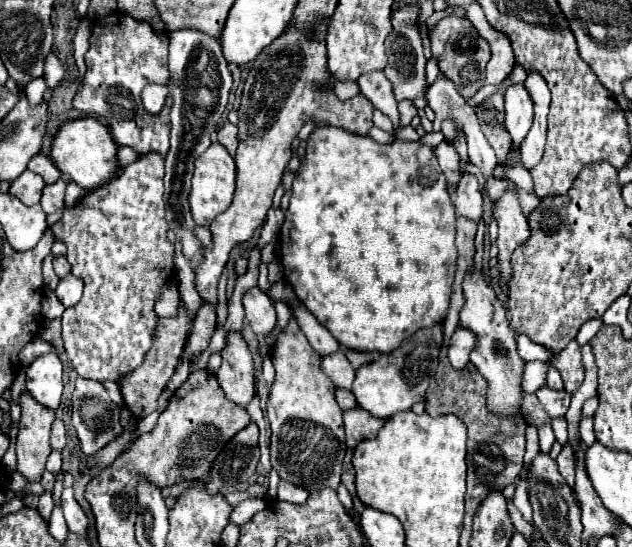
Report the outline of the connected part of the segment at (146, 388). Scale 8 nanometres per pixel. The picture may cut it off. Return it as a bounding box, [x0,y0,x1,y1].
[120,304,190,420]

